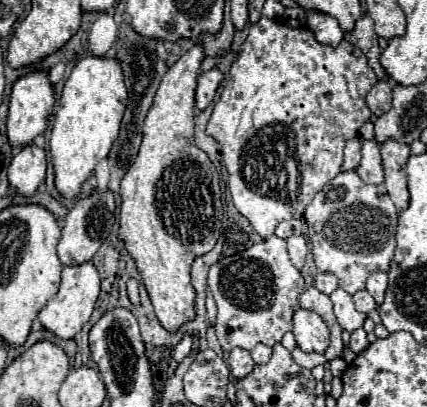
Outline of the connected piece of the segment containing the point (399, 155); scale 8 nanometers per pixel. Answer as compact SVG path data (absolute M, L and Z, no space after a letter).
M382 143L382 163L384 163L384 173L386 173L384 185L398 211L404 211L410 201L408 187L406 187L408 157L410 157L410 145Z

